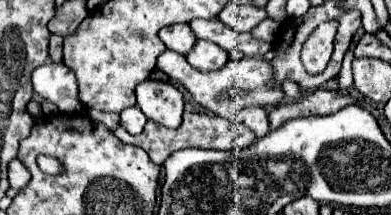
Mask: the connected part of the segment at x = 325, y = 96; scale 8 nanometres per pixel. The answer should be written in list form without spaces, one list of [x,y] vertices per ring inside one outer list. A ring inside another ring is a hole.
[[[316,90],[312,94],[302,96],[300,100],[292,104],[278,104],[270,112],[270,128],[278,128],[284,124],[284,120],[292,120],[298,116],[324,116],[324,114],[334,114],[342,110],[344,106],[358,104],[356,100],[342,94],[342,92],[332,92],[332,90]]]

